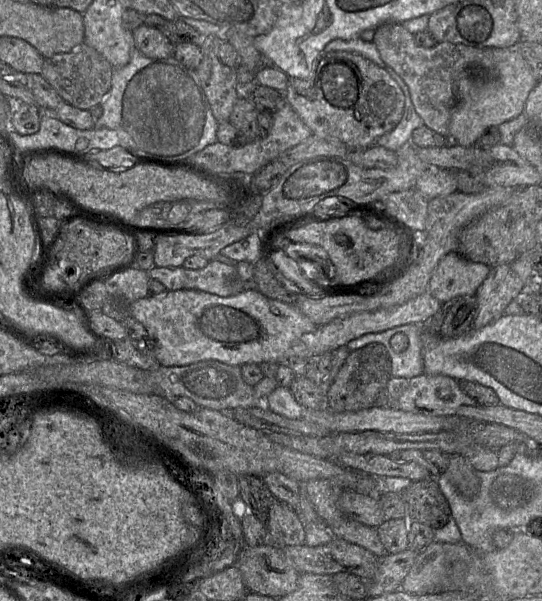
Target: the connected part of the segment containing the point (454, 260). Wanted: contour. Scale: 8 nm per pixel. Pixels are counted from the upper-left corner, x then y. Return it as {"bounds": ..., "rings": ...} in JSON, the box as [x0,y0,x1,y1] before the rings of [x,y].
{"bounds":[427,252,490,303],"rings":[[[449,252],[434,270],[427,292],[440,303],[460,295],[475,295],[490,269],[490,266],[470,261],[458,252]]]}

